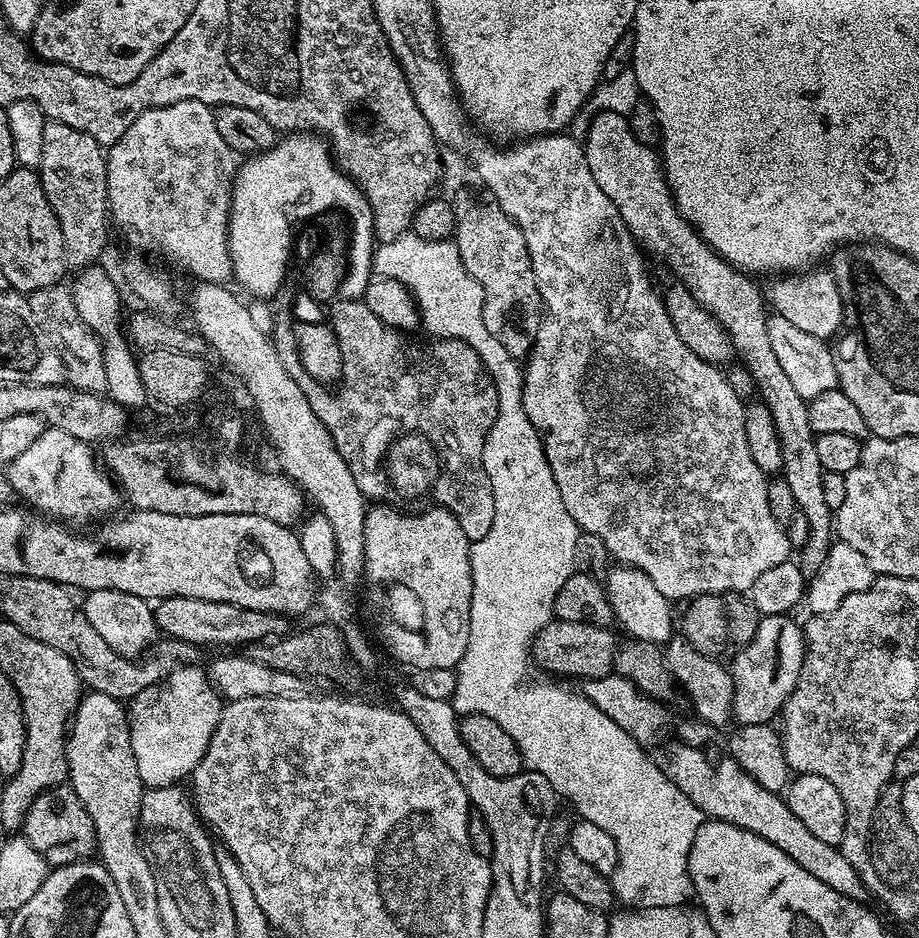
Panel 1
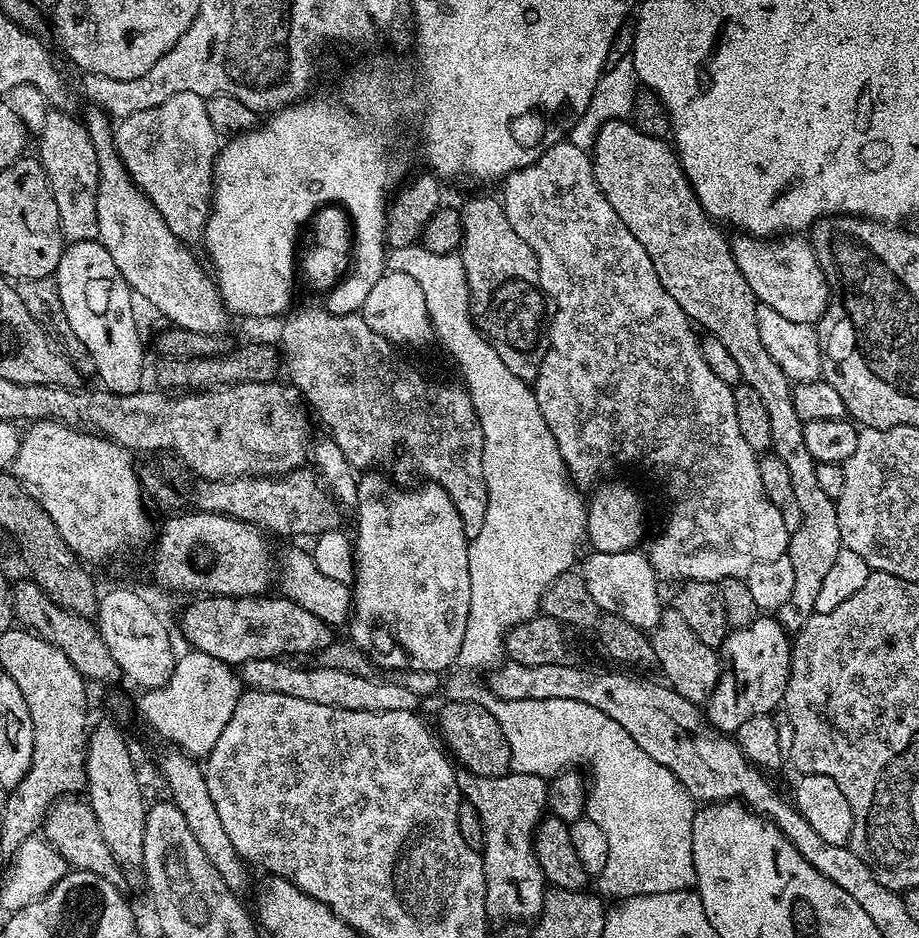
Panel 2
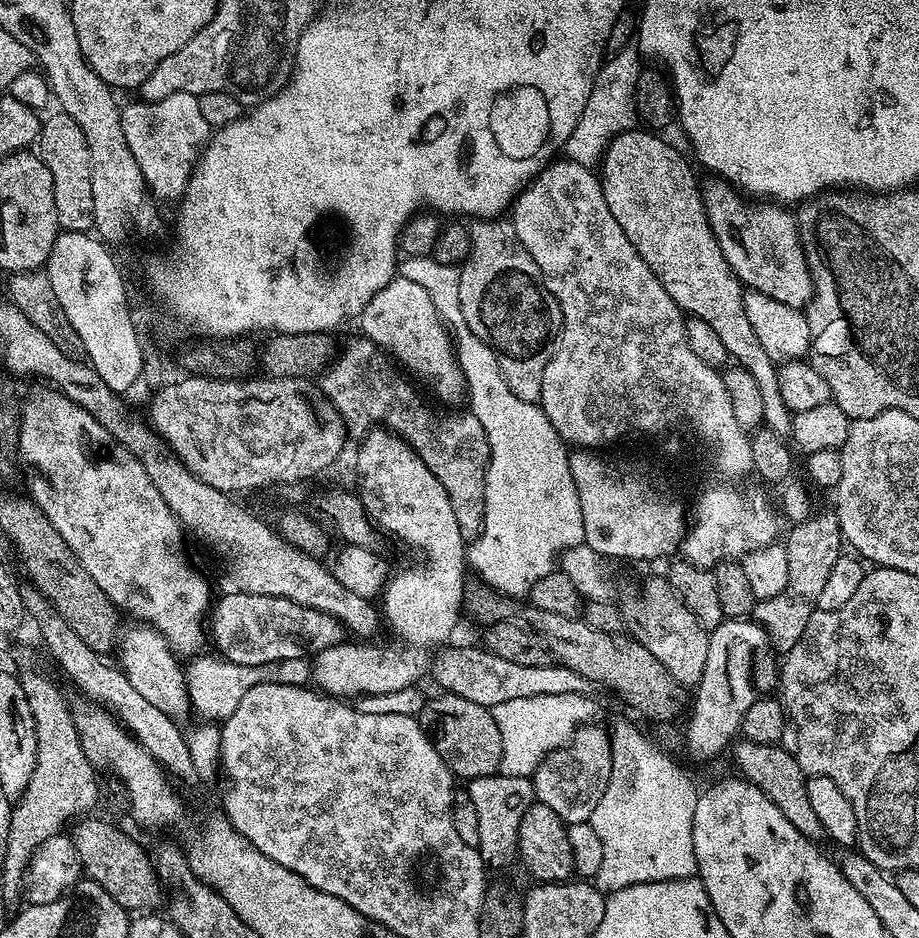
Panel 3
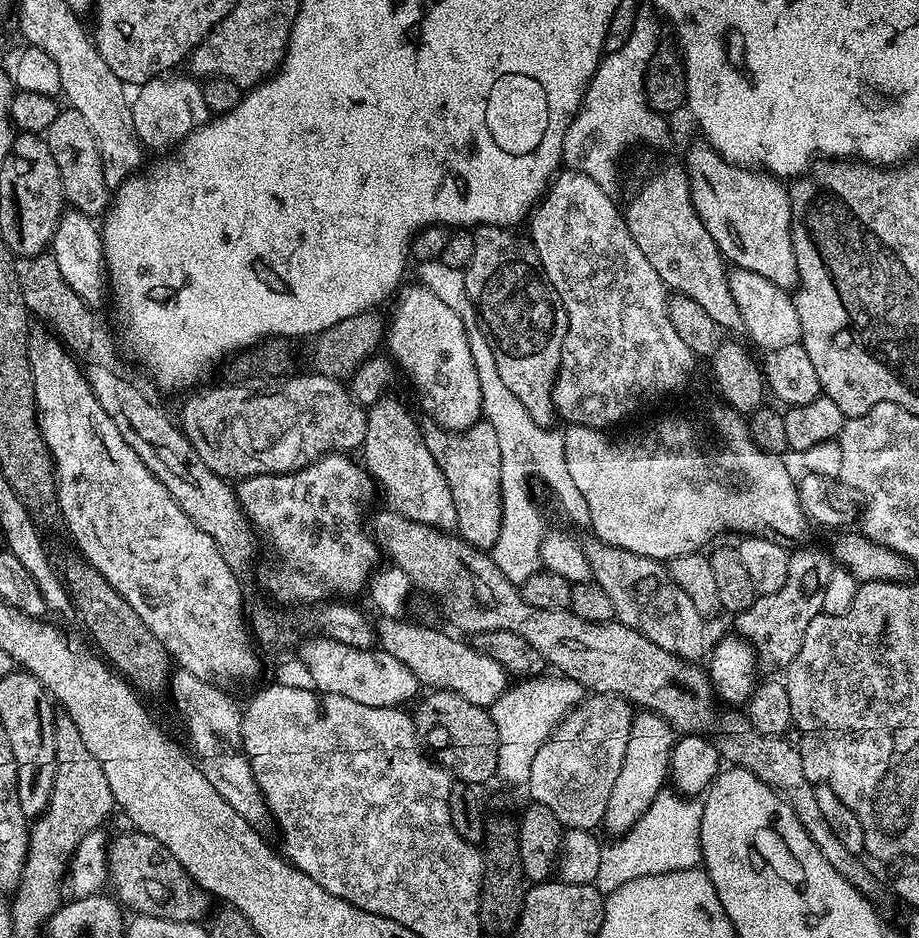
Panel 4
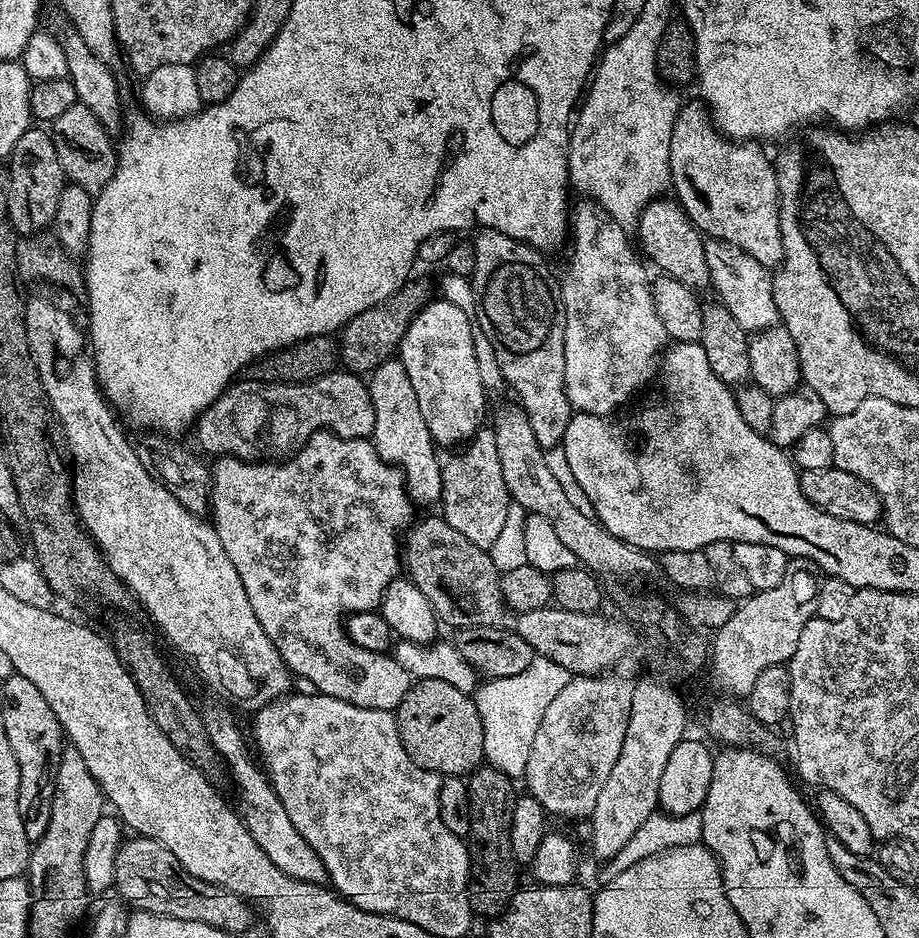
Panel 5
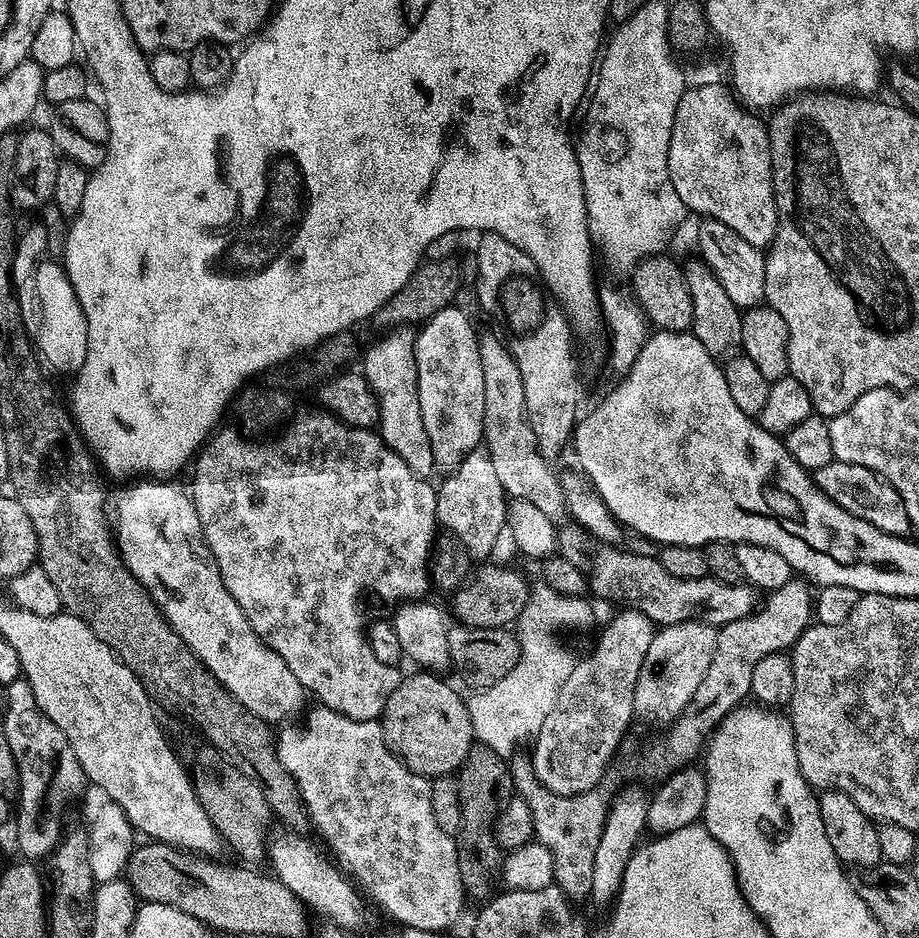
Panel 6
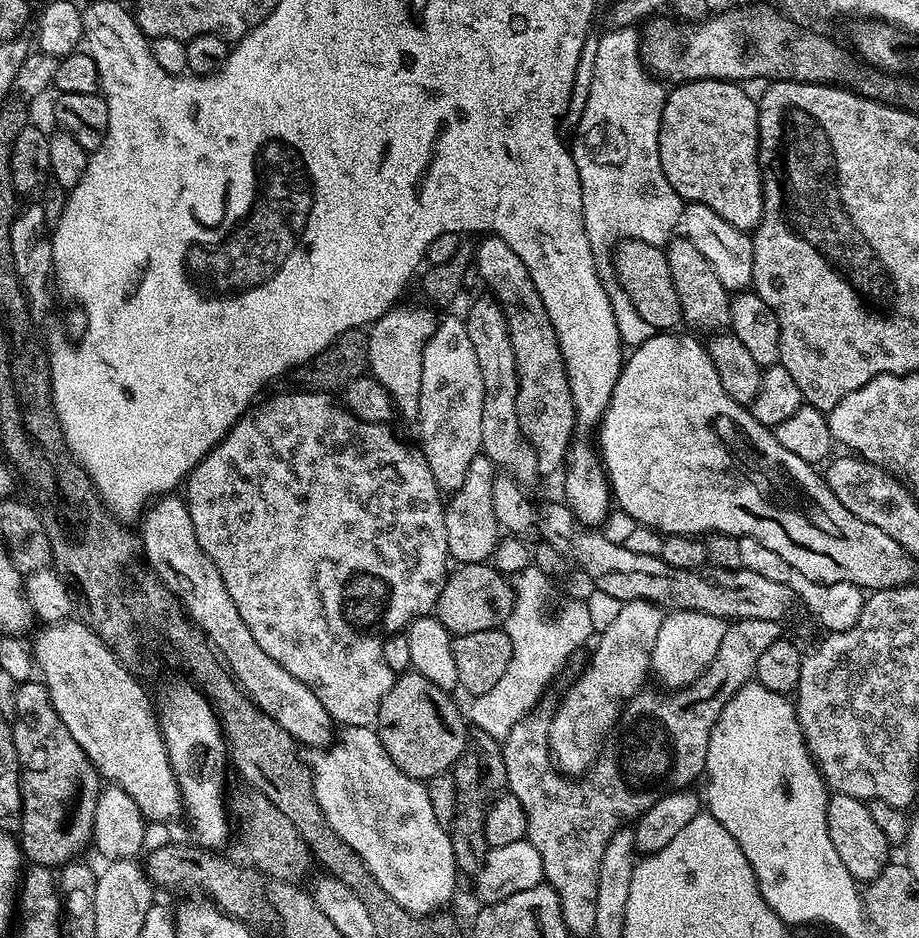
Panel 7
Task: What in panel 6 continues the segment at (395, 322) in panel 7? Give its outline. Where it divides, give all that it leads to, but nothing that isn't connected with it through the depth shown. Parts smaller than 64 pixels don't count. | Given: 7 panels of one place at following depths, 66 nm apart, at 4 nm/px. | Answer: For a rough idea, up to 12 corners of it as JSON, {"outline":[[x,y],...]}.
{"outline":[[416,335],[363,353],[384,445],[414,474],[438,465],[419,405]]}

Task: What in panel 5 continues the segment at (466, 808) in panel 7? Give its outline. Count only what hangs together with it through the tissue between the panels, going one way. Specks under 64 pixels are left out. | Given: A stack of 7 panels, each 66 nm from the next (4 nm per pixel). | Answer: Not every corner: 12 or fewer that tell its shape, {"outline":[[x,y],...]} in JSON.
{"outline":[[467,777],[468,901],[495,918],[521,887],[510,846],[513,777]]}

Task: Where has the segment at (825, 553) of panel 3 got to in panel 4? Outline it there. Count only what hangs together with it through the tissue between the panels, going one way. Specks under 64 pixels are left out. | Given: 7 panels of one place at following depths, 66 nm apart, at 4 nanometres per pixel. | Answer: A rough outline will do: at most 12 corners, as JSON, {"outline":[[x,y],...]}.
{"outline":[[789,555],[786,586],[735,613],[735,635],[783,669],[823,610],[834,560]]}

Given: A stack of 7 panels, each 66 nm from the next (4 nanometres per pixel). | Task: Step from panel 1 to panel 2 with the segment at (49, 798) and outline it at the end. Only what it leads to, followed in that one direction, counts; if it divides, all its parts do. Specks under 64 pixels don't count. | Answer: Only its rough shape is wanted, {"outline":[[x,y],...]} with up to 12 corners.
{"outline":[[56,800],[42,834],[73,869],[123,885],[93,808]]}

